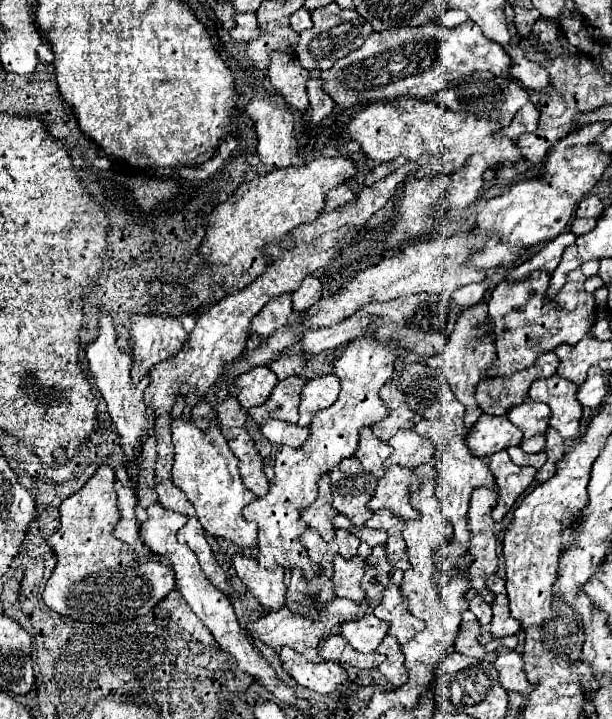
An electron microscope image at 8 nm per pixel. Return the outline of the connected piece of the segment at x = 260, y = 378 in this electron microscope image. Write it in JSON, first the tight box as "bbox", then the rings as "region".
{"bbox":[236,367,278,409],"region":[[[256,367],[250,373],[244,373],[236,379],[236,385],[238,385],[236,397],[244,409],[262,405],[268,401],[276,383],[278,379],[268,367]]]}

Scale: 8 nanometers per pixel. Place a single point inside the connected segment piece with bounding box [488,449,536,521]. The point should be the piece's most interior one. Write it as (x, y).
(512, 481)

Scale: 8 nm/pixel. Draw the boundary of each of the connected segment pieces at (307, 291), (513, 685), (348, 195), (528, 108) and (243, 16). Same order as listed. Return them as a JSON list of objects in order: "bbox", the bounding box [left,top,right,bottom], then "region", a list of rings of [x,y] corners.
[{"bbox":[292,275,322,311],"region":[[[308,275],[308,277],[302,281],[302,285],[292,293],[294,311],[304,311],[304,309],[308,309],[320,295],[322,295],[322,283],[320,283],[314,275]]]},{"bbox":[500,665,532,695],"region":[[[500,665],[500,683],[506,691],[516,691],[522,695],[532,693],[532,683],[528,681],[524,669],[516,669],[516,667],[508,669],[508,667]]]},{"bbox":[326,183,356,207],"region":[[[342,183],[330,191],[330,195],[326,199],[326,207],[342,207],[354,199],[356,199],[356,195],[350,191],[350,187],[346,183]]]},{"bbox":[500,103,540,141],"region":[[[526,103],[526,105],[518,111],[518,115],[512,119],[512,123],[510,123],[508,127],[502,127],[502,129],[500,129],[500,133],[502,133],[504,137],[516,141],[518,135],[536,131],[536,127],[538,127],[538,117],[540,117],[538,109],[536,109],[532,103]]]},{"bbox":[230,13,260,41],"region":[[[236,13],[234,19],[236,19],[236,27],[230,31],[230,37],[234,41],[252,41],[260,37],[256,13]]]}]

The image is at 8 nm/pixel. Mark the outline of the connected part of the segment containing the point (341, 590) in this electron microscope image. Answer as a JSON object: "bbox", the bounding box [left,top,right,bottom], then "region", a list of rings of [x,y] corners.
{"bbox":[332,555,364,603],"region":[[[336,555],[332,559],[332,569],[334,569],[332,583],[336,589],[336,597],[344,597],[354,603],[362,603],[364,591],[360,587],[360,579],[364,575],[364,559],[362,557],[344,559]]]}

